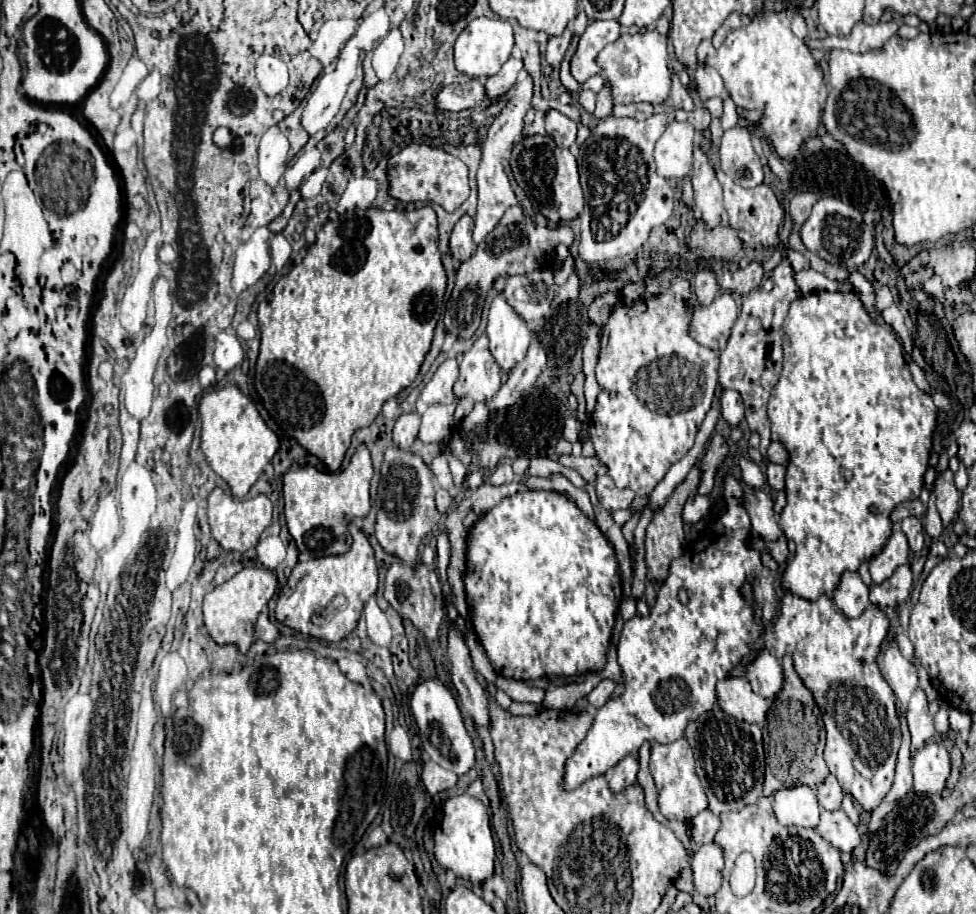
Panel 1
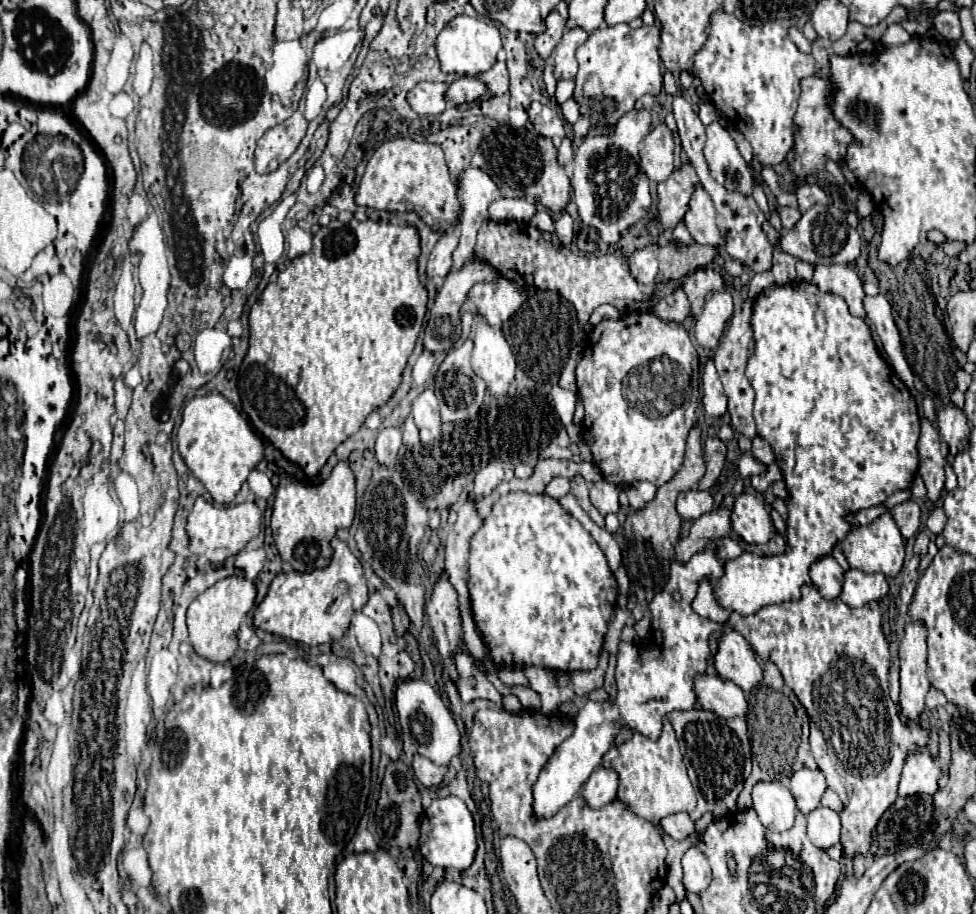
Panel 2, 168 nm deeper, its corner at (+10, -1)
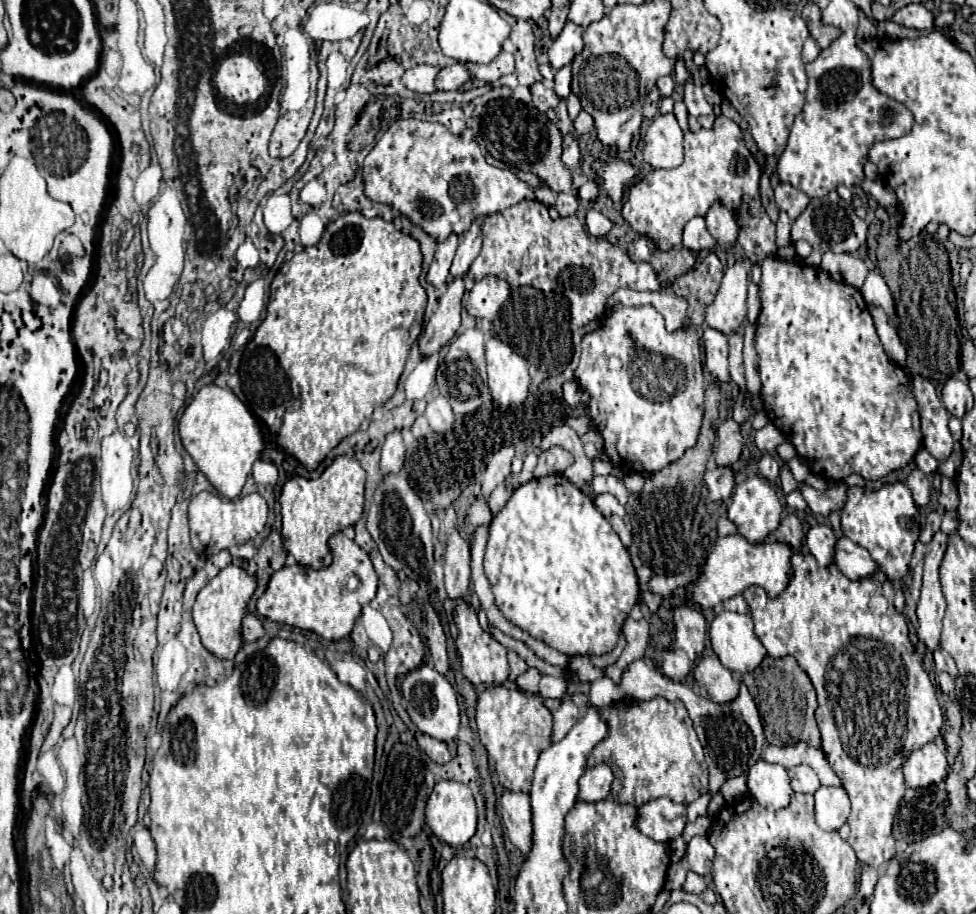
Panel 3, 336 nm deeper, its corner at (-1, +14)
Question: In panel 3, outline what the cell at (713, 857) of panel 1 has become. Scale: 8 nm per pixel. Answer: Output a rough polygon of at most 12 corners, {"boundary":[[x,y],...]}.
{"boundary":[[706,837],[688,843],[686,863],[698,875],[712,871],[714,847]]}

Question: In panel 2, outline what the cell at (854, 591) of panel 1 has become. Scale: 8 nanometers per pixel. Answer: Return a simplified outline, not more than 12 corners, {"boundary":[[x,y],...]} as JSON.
{"boundary":[[831,554],[809,568],[819,594],[833,600],[841,594],[843,568]]}

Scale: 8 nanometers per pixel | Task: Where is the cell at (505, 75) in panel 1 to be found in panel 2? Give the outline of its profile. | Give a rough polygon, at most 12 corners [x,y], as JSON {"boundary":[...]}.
{"boundary":[[473,76],[449,84],[445,100],[475,102],[487,86]]}

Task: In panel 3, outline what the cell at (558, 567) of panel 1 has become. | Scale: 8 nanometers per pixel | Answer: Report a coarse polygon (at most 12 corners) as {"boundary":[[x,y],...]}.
{"boundary":[[562,475],[490,523],[504,617],[610,653],[640,593],[626,547]]}

